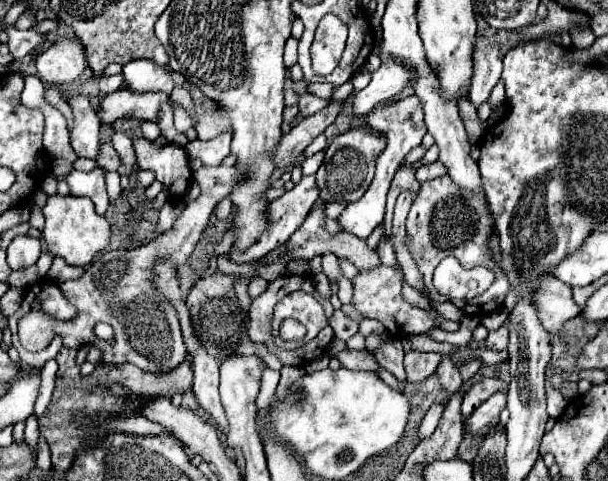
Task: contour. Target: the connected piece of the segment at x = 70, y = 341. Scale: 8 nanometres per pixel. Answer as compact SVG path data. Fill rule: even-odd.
M238 166L226 168L198 168L194 172L194 178L200 186L200 196L186 204L184 212L176 218L174 226L154 238L152 242L136 248L118 248L112 252L106 252L102 260L92 262L84 276L78 280L62 282L60 290L66 296L70 304L76 306L76 316L60 328L60 336L64 340L64 346L68 348L80 348L84 344L94 344L102 350L102 362L104 364L134 364L146 372L152 374L166 374L176 370L184 358L186 358L186 346L180 334L178 314L172 308L172 304L158 292L152 278L152 268L156 260L164 258L174 268L188 262L190 254L194 252L194 246L198 244L204 228L208 226L208 220L216 208L216 204L232 194L232 188L240 178L244 178L244 172ZM98 322L106 322L114 328L116 342L110 344L106 340L100 340L94 334L94 326Z

